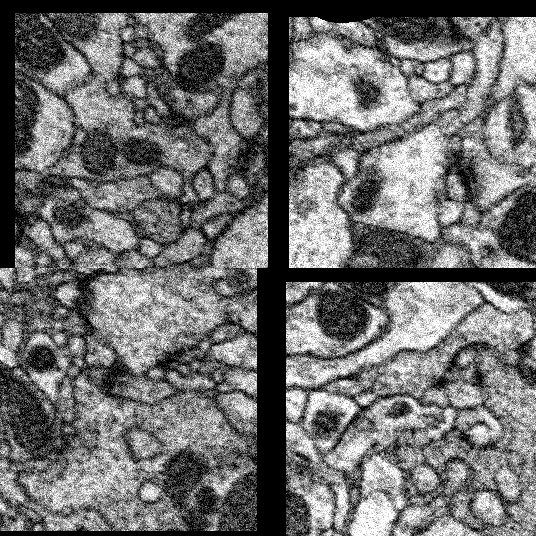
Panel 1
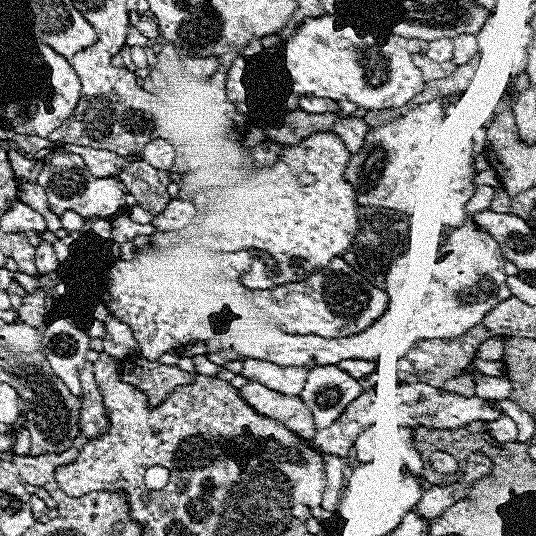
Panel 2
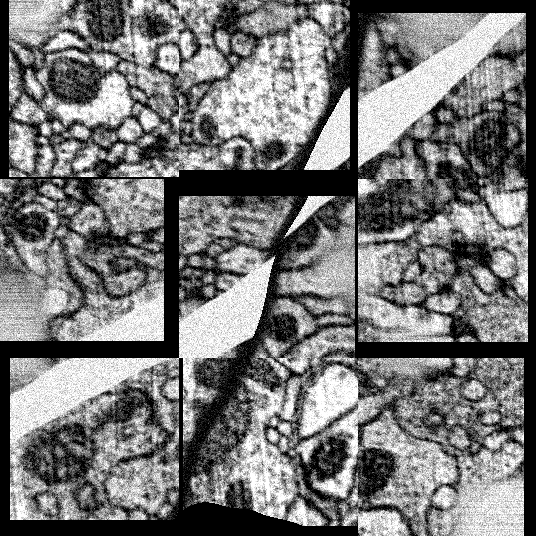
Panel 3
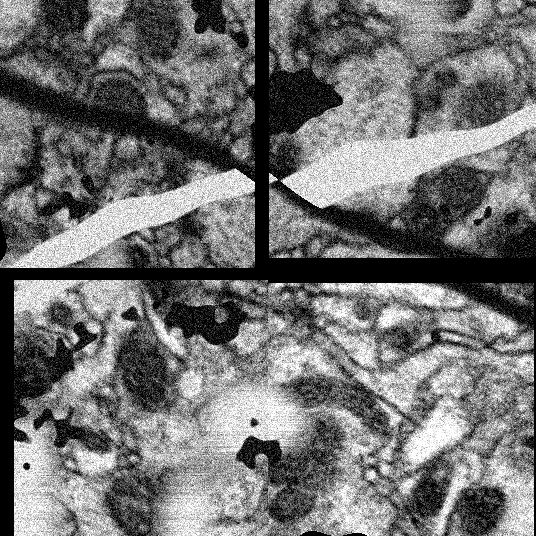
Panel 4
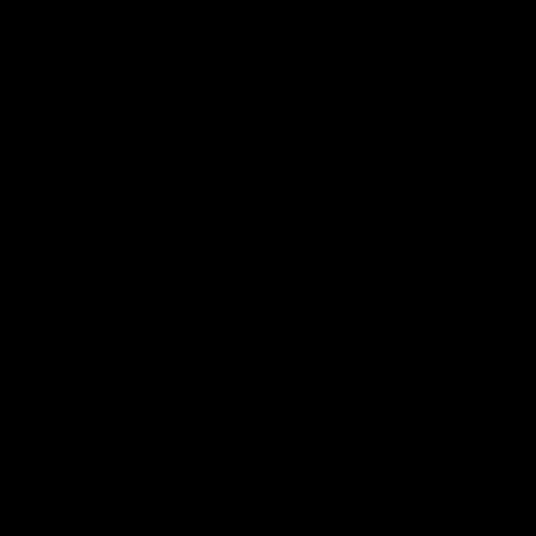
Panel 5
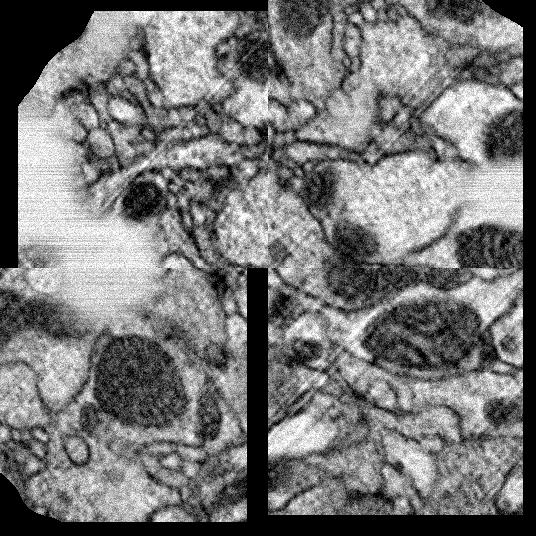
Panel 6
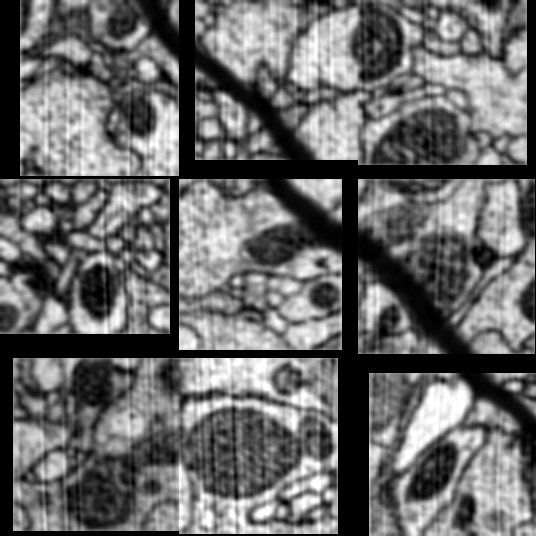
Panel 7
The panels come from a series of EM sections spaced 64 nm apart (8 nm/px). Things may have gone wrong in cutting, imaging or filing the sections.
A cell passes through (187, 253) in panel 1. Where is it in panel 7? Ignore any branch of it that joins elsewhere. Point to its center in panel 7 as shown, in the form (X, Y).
(263, 140)

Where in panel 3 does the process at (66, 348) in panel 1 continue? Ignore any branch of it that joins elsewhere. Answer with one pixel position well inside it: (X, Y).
(67, 208)

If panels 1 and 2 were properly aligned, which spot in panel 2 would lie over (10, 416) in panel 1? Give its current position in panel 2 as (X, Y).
(29, 400)

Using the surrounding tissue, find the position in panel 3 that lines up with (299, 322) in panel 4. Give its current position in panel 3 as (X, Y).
(201, 294)

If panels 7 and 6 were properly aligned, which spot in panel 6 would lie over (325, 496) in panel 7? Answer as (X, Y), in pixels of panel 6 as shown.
(184, 470)

